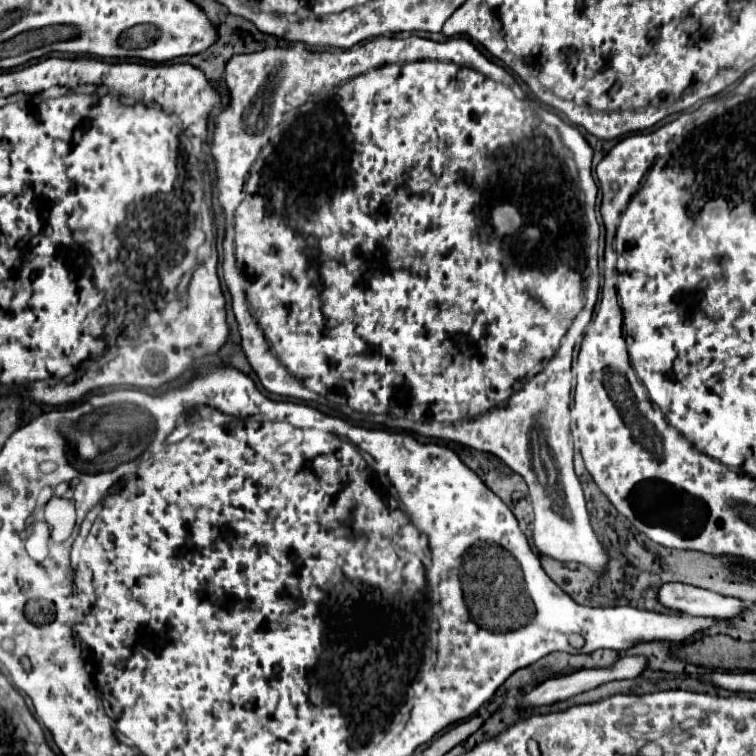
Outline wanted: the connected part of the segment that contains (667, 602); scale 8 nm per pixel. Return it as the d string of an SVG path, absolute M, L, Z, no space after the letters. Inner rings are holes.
M679 582L661 584L657 590L657 602L687 616L731 618L743 610L743 602L739 598L721 596L711 590Z

